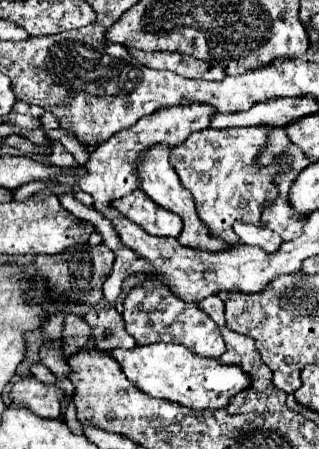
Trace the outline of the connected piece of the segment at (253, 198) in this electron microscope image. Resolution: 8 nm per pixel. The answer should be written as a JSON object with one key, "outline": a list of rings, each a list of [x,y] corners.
{"outline":[[[255,126],[255,128],[225,128],[225,130],[213,130],[213,128],[205,128],[199,132],[193,132],[183,144],[173,148],[173,168],[179,174],[181,184],[193,194],[195,204],[197,204],[197,214],[201,218],[201,222],[209,228],[209,234],[213,234],[215,238],[223,240],[229,246],[237,246],[237,234],[233,232],[233,224],[235,222],[245,222],[245,224],[255,224],[255,226],[263,226],[261,220],[261,210],[271,206],[277,198],[277,184],[275,184],[275,176],[279,172],[279,168],[283,168],[279,162],[277,164],[269,164],[269,166],[259,166],[257,164],[257,156],[267,148],[267,140],[269,140],[269,132],[273,132],[275,128],[285,128],[285,126]]]}

